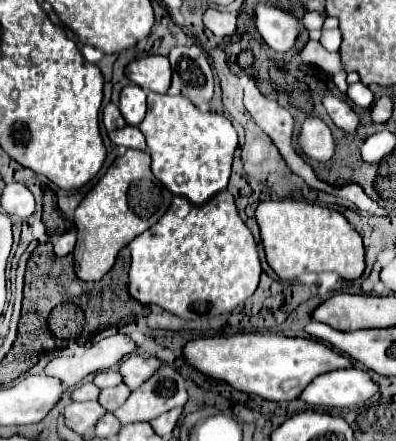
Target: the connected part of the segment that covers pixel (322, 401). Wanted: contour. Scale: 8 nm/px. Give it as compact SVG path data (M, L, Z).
M349 368L317 376L299 398L311 406L351 408L365 404L377 392L379 386L371 380L371 376L365 370Z

